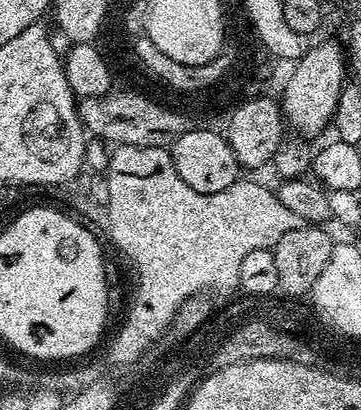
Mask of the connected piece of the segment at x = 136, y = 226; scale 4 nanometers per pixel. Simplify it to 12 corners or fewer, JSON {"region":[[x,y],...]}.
{"region":[[119,144],[110,240],[138,324],[238,288],[252,250],[304,223],[240,178],[204,194],[169,151]]}

